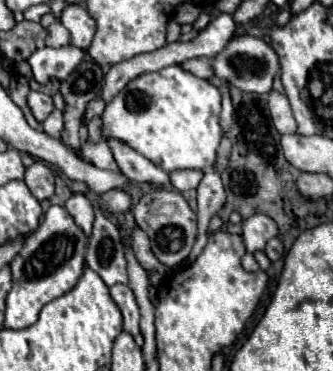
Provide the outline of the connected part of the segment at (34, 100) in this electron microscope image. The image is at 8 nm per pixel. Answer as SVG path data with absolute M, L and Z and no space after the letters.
M30 92L28 94L28 104L32 108L32 114L38 122L44 122L48 118L48 114L54 110L54 102L48 94L44 92Z

